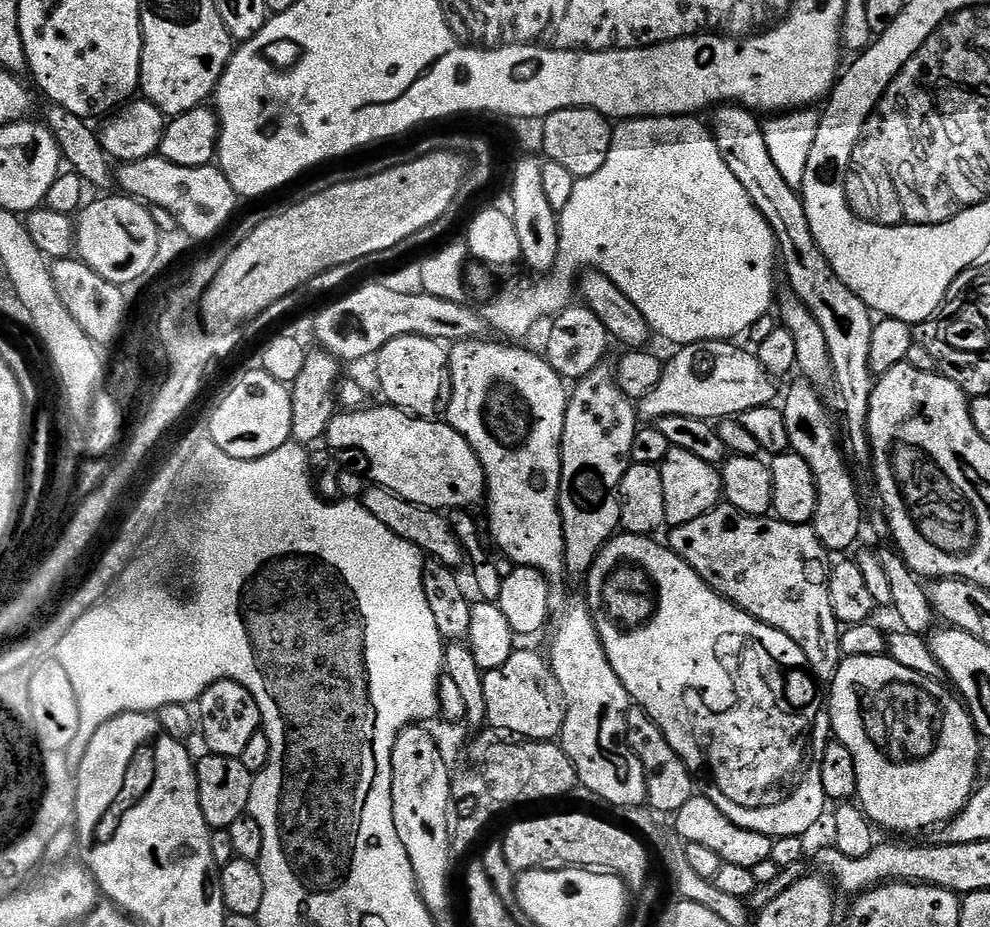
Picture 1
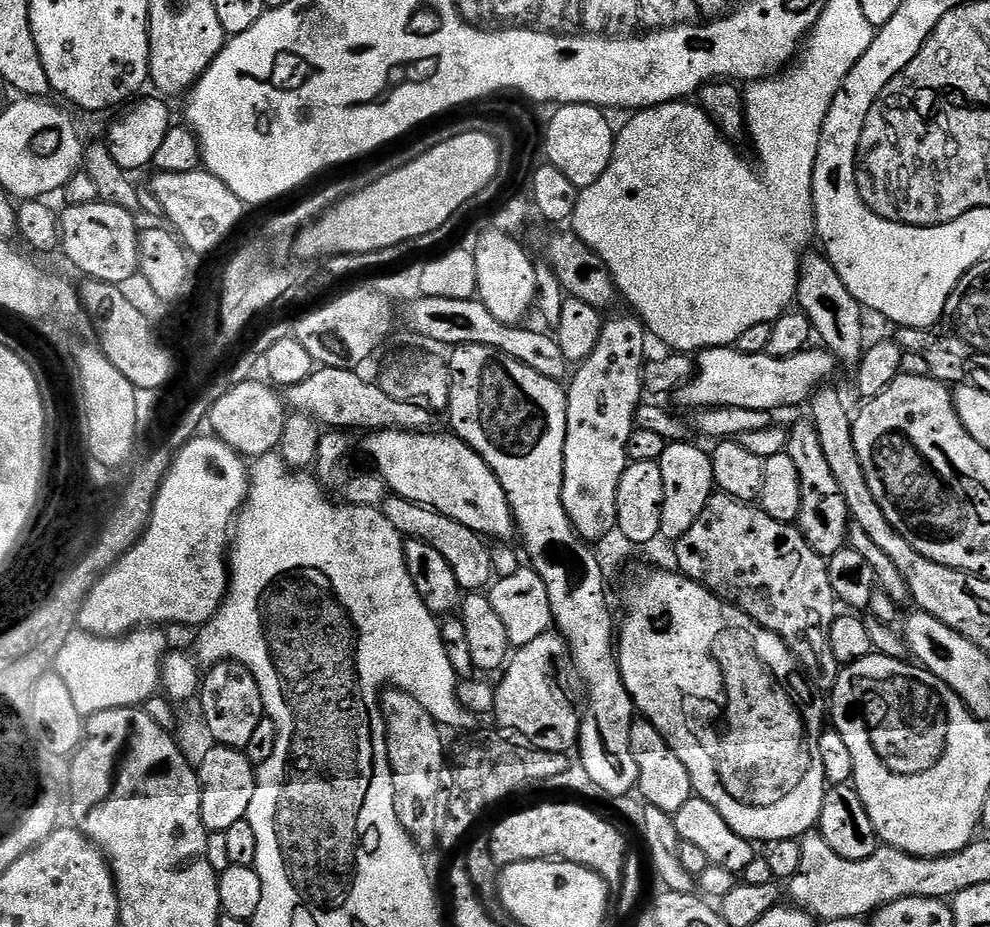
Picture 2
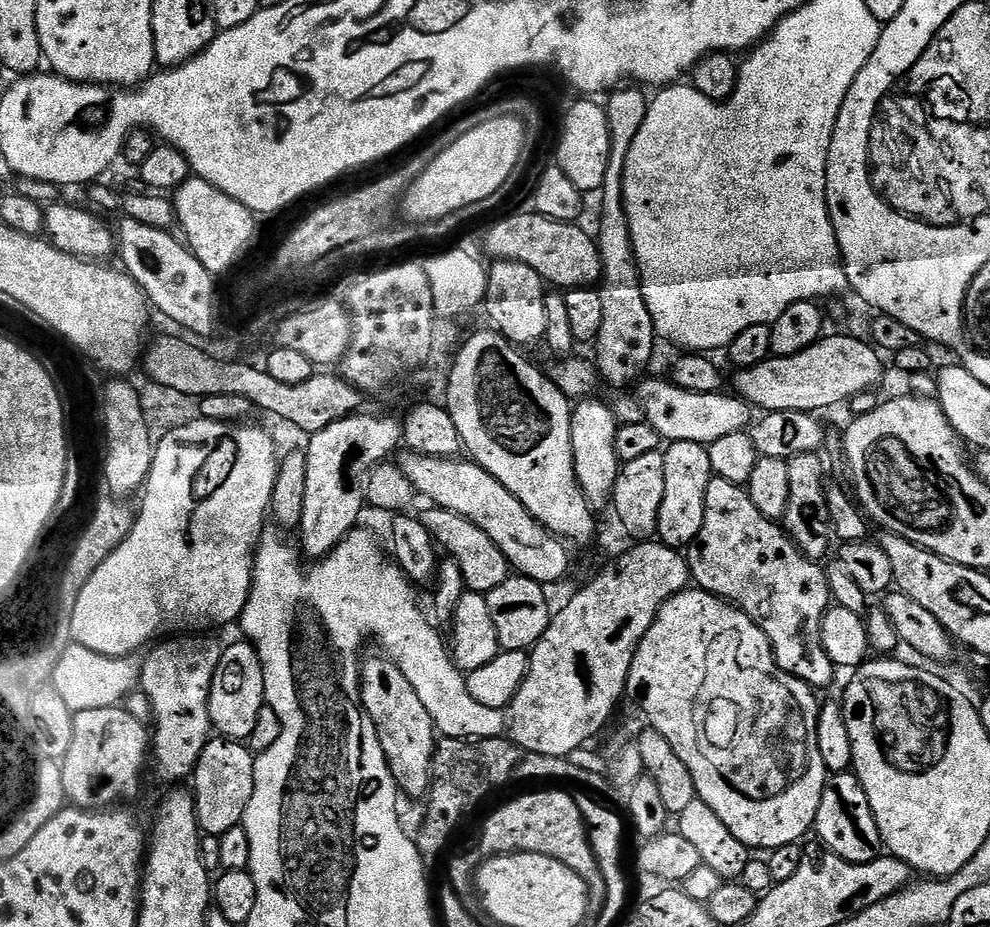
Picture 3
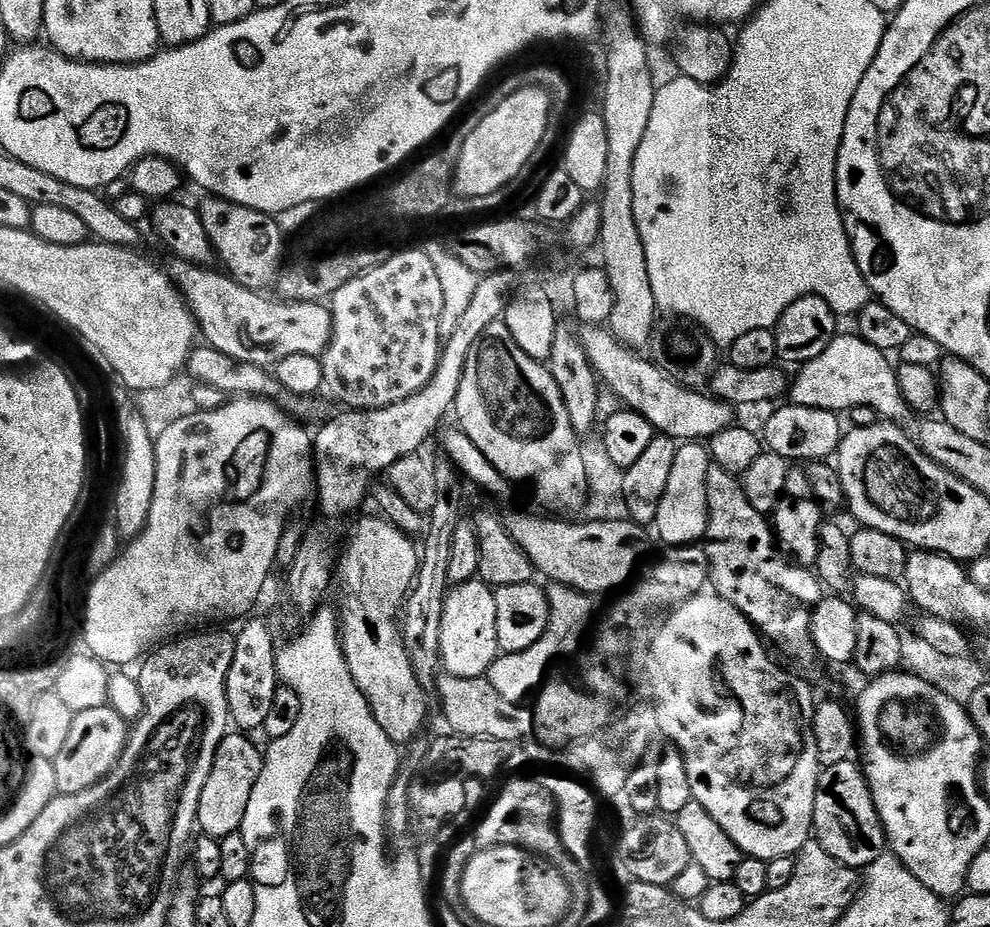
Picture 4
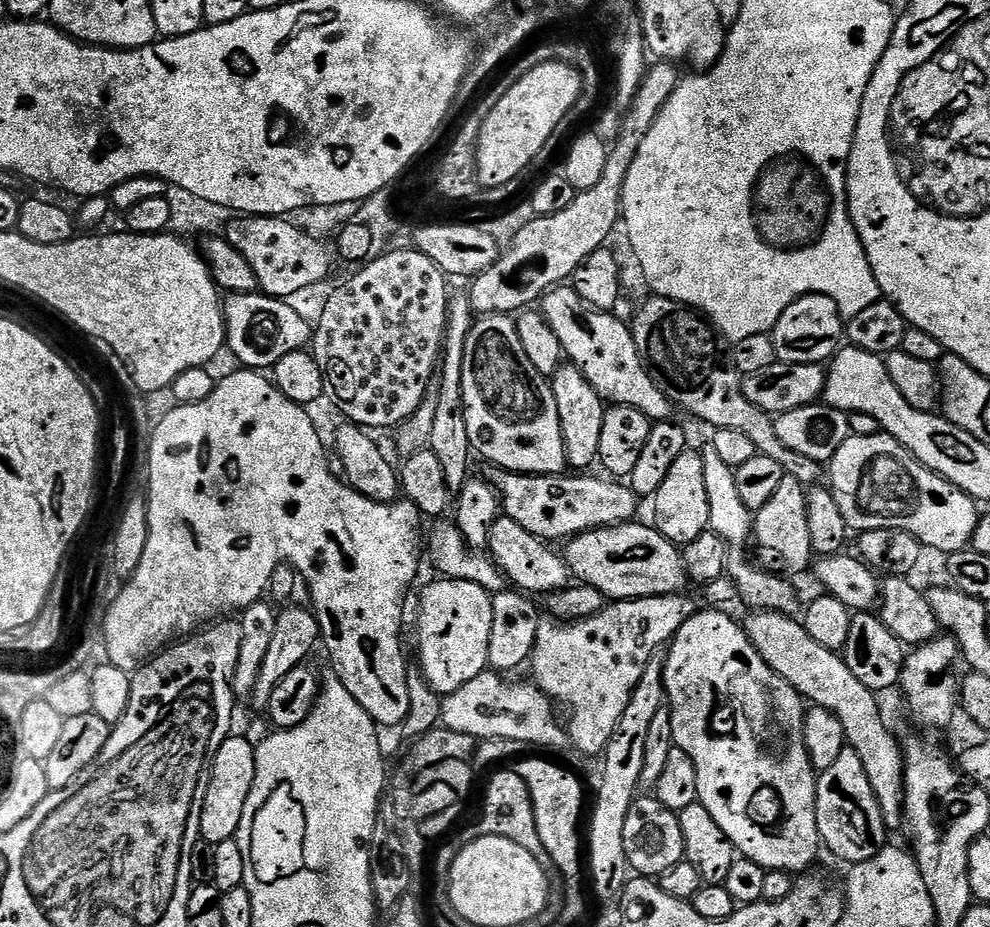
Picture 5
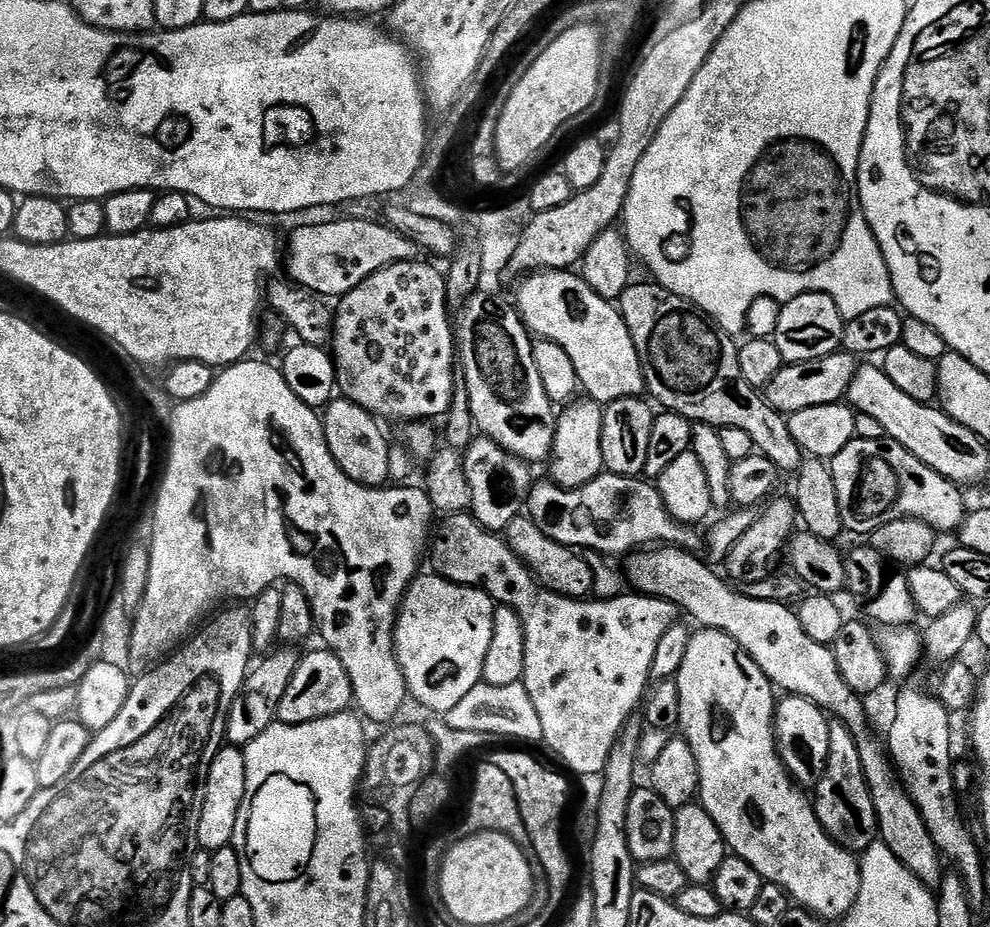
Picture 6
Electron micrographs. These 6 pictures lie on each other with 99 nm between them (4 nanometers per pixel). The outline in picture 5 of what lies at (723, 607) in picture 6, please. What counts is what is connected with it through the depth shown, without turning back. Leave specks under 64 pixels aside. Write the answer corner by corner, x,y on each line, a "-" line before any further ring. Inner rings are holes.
640,523
595,528
573,536
562,548
563,558
573,577
581,585
594,587
612,602
683,593
686,573
681,549
666,539
651,523
-
782,612
751,613
752,617
743,621
744,633
758,650
758,654
781,676
794,690
804,697
809,705
825,708
842,722
847,747
852,748
862,760
874,798
881,807
882,818
888,830
894,830
904,824
904,757
902,744
891,735
889,728
883,725
879,714
876,693
871,692
846,666
843,655
818,646
810,634
806,634
799,619

